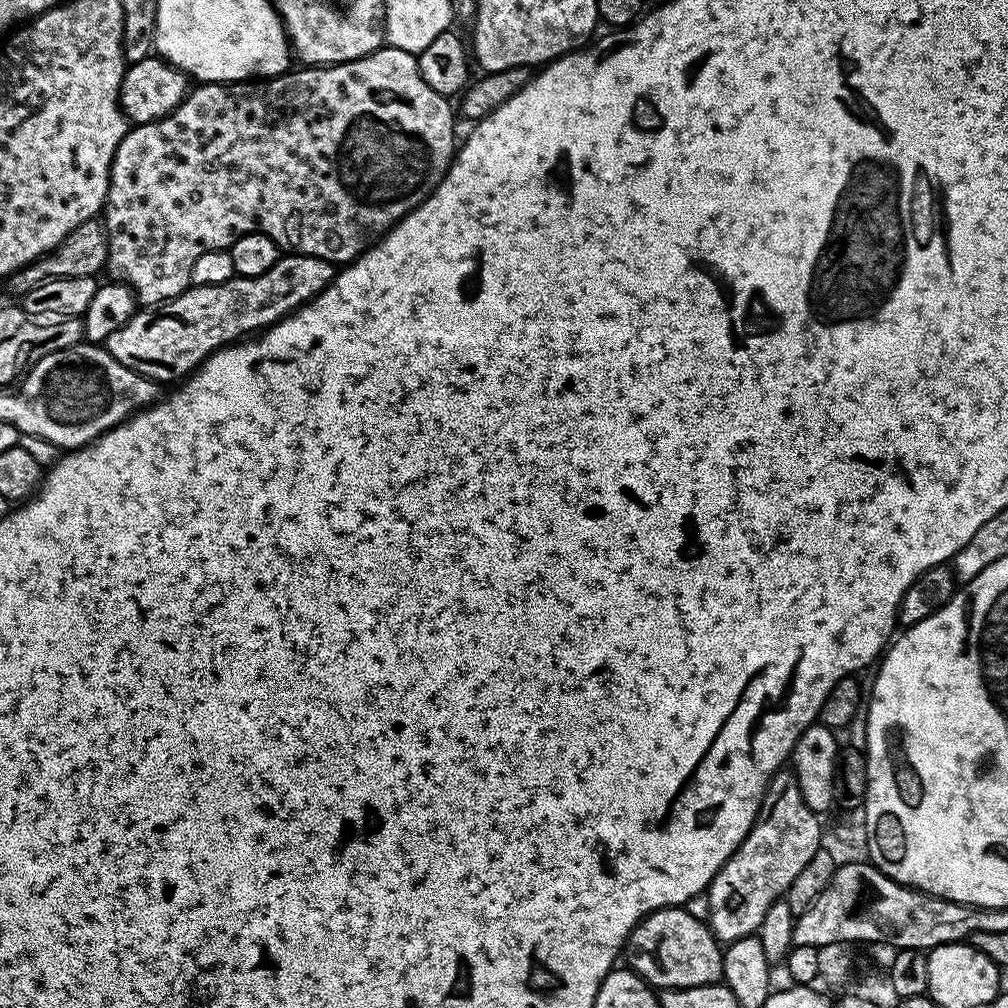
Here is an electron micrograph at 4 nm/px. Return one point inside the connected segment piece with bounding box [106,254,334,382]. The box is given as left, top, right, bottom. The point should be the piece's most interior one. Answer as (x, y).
(168, 341)

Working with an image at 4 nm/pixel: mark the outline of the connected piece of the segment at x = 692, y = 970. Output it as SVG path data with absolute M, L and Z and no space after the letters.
M684 906L659 908L657 912L651 912L644 917L628 936L627 956L627 967L631 968L633 972L637 972L647 984L652 985L653 989L656 990L718 984L721 983L724 974L722 970L724 953L720 941L716 939L712 929L708 927L705 921L694 918L694 914L690 914L687 907Z

